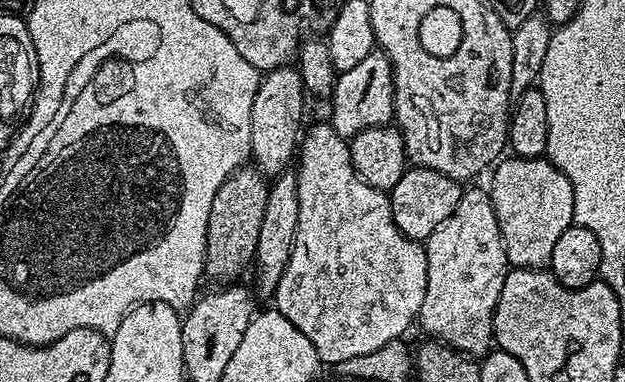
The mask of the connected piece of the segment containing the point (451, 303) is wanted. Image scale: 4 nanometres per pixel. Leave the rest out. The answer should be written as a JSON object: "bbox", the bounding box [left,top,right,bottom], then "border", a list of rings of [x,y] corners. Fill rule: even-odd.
{"bbox":[419,187,510,357],"border":[[[477,187],[462,190],[459,205],[455,205],[455,213],[439,225],[424,240],[427,253],[427,289],[423,297],[419,327],[426,331],[428,338],[440,341],[456,351],[462,351],[470,357],[484,357],[494,346],[493,314],[499,301],[499,293],[503,293],[503,281],[510,273],[507,253],[503,249],[503,241],[499,233],[499,221],[495,221],[495,209],[488,190]]]}

